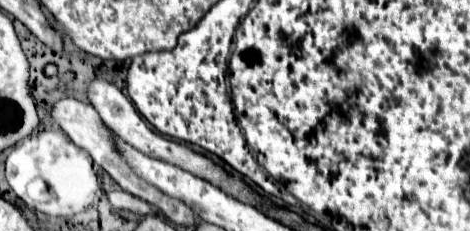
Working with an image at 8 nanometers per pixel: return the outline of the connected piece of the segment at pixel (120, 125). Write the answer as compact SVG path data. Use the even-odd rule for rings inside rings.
M95 77L89 83L89 87L87 87L87 97L89 97L89 103L93 105L93 109L99 113L99 117L105 121L105 125L109 125L113 131L119 131L121 139L125 139L129 145L137 147L139 151L145 151L147 155L165 159L165 161L169 161L169 163L173 163L173 165L177 165L177 167L181 167L181 169L185 169L185 171L189 171L189 173L205 179L205 181L211 181L215 187L221 187L221 191L225 191L227 195L231 195L231 197L235 197L235 199L239 199L239 201L243 201L247 205L257 207L257 199L259 197L253 193L253 189L241 177L229 175L223 167L215 165L209 157L205 157L201 153L195 153L189 147L185 147L185 145L181 145L177 141L165 139L163 135L159 135L153 129L149 129L145 125L145 121L141 119L141 115L137 113L137 109L131 105L131 101L113 83L105 81L103 77Z

